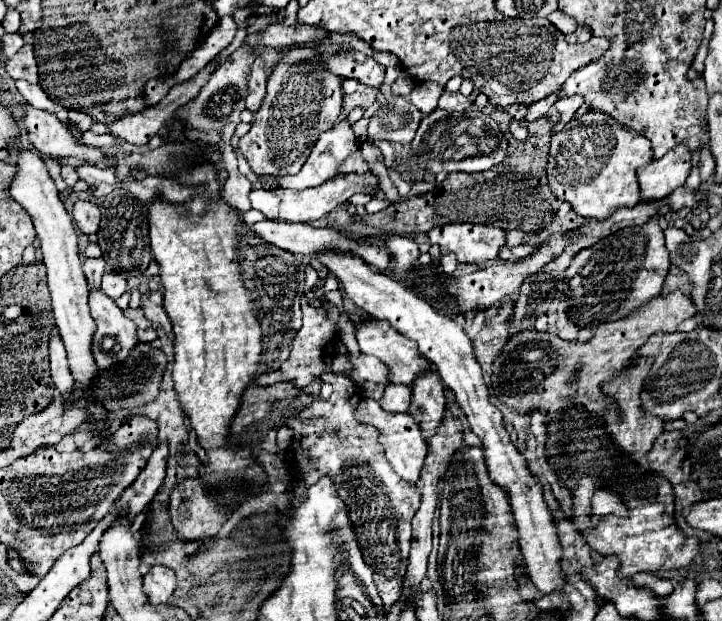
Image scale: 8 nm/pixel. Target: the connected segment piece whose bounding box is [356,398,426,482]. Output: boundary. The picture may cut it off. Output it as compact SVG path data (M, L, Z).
M364 398L356 410L356 418L364 424L370 424L370 426L376 426L382 434L382 446L384 446L384 452L386 452L386 458L390 462L390 466L398 472L398 476L402 476L404 480L410 480L410 482L416 482L418 476L420 476L420 468L424 464L424 458L426 458L426 442L420 434L420 428L416 424L416 420L412 420L412 414L404 412L404 414L398 414L398 412L386 412L382 410L382 406L372 400L372 398Z

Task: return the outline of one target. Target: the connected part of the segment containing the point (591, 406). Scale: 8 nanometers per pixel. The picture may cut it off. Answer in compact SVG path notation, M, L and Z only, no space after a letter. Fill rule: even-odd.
M676 290L668 298L658 296L650 300L636 316L628 316L628 320L600 324L588 342L566 342L554 334L540 334L536 330L518 332L492 364L492 394L506 408L520 414L536 410L558 412L574 404L584 404L590 412L602 412L608 408L608 396L602 392L602 384L616 378L652 334L676 332L678 324L694 314L696 310L690 298Z

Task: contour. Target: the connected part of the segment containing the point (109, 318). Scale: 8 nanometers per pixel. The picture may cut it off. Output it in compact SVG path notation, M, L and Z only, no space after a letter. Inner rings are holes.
M102 288L90 290L90 314L96 322L96 332L92 338L92 356L100 370L110 368L116 360L124 360L130 352L130 348L138 342L136 338L136 326L132 320L116 306L116 302L108 296L104 296ZM104 336L112 336L116 340L116 346L110 352L104 352L100 348L100 342Z

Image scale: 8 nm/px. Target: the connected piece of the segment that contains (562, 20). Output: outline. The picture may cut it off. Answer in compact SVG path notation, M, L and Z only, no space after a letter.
M556 10L556 12L552 12L550 16L548 16L548 20L562 32L562 34L570 34L570 32L576 32L576 28L578 28L578 24L576 24L576 20L574 18L570 18L570 16L566 16L564 12L560 12L560 10Z

